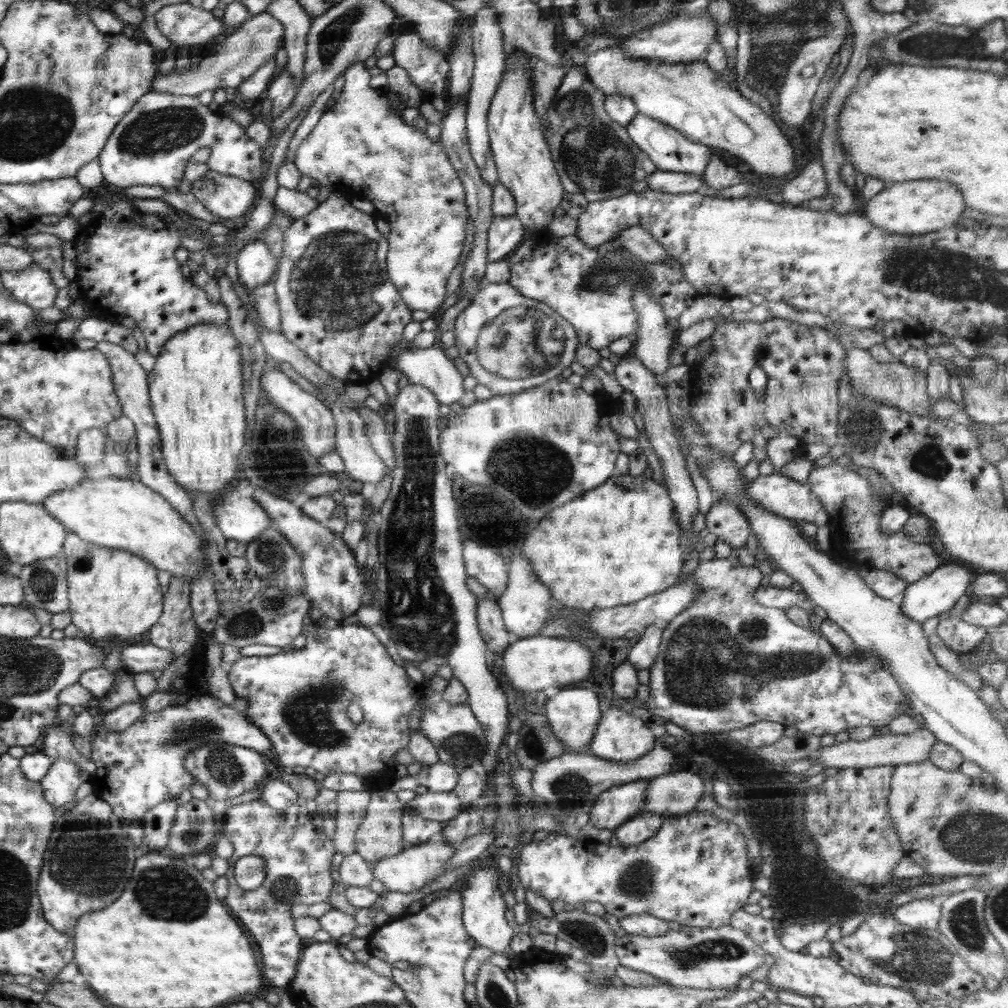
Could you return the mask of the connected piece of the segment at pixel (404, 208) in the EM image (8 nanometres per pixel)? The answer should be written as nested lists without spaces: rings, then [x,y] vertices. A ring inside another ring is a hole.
[[[358,61],[344,71],[345,83],[340,97],[335,100],[330,112],[322,113],[315,130],[302,141],[294,152],[294,164],[304,175],[321,184],[348,184],[360,188],[364,199],[368,199],[374,210],[386,214],[390,225],[387,237],[389,249],[386,269],[389,280],[396,285],[402,300],[413,311],[438,311],[446,300],[446,284],[452,270],[456,268],[466,238],[466,222],[469,214],[465,203],[465,190],[456,169],[452,166],[440,140],[430,140],[425,132],[418,132],[406,125],[401,113],[394,110],[386,98],[387,89],[370,86],[370,71],[364,61]]]

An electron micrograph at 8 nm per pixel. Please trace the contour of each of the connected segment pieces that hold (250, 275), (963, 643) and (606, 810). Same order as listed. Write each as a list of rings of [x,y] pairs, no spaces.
[[[264,241],[243,245],[236,260],[239,280],[249,291],[268,284],[274,278],[278,265],[276,257]]]
[[[952,617],[940,621],[935,632],[946,647],[959,654],[976,648],[987,634],[982,626],[972,625]]]
[[[648,778],[647,780],[634,780],[634,782],[626,782],[626,784],[613,786],[608,790],[602,791],[593,804],[590,813],[588,813],[590,815],[589,823],[597,829],[608,829],[612,831],[616,830],[623,823],[626,823],[628,819],[631,819],[635,815],[639,815],[643,812],[643,804],[646,803],[646,785],[648,785],[650,779],[652,778]]]

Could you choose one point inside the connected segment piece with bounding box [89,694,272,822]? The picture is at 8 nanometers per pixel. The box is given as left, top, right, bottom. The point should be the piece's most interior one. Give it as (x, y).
(137, 768)

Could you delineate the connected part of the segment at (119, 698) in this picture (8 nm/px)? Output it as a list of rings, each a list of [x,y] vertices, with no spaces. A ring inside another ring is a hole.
[[[125,669],[116,671],[113,674],[113,682],[112,689],[104,697],[97,700],[97,709],[102,714],[108,714],[108,712],[116,710],[118,706],[128,704],[128,702],[136,702],[142,697],[137,689],[133,672]]]

